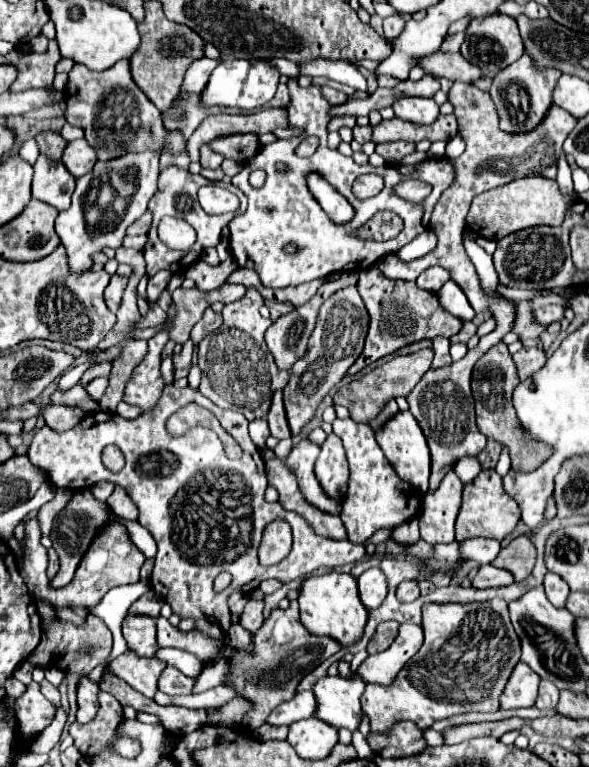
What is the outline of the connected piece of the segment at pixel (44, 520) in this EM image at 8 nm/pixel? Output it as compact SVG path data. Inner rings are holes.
M62 489L62 491L56 491L56 497L54 497L52 501L48 501L46 505L40 507L40 511L38 511L38 525L40 525L42 535L50 535L52 519L54 519L56 513L68 503L68 499L70 499L70 491Z

